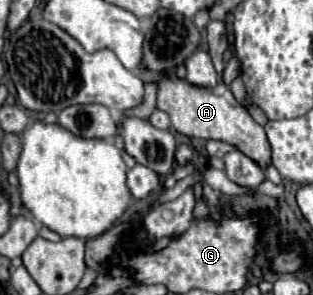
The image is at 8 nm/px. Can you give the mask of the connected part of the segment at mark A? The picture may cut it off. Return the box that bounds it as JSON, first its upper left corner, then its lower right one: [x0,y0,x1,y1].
[158,75,272,171]

